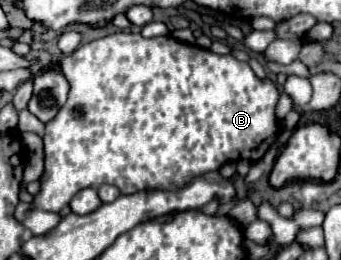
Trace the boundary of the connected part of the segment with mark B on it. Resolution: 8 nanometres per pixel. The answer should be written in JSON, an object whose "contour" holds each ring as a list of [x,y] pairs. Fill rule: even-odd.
{"contour":[[[119,31],[115,35],[107,35],[103,39],[97,39],[97,41],[81,45],[71,55],[61,57],[57,63],[59,63],[61,73],[69,81],[71,91],[69,91],[67,103],[61,107],[57,117],[51,123],[45,125],[45,137],[43,137],[43,141],[45,141],[45,171],[41,175],[41,193],[35,197],[35,203],[33,203],[35,209],[57,213],[65,205],[69,205],[71,197],[75,193],[79,193],[81,189],[99,187],[103,183],[119,187],[119,191],[123,195],[137,193],[137,191],[143,191],[143,189],[179,189],[191,177],[215,171],[215,169],[219,169],[225,163],[231,163],[231,161],[257,163],[259,159],[263,159],[267,149],[277,139],[279,123],[277,123],[277,119],[273,115],[273,109],[277,105],[279,93],[277,93],[275,85],[271,81],[257,79],[257,75],[253,73],[249,63],[243,63],[243,61],[239,61],[239,59],[235,59],[231,55],[217,55],[217,53],[211,53],[209,49],[201,49],[197,45],[181,43],[181,41],[177,41],[171,35],[159,35],[159,37],[145,39],[141,33]]]}

